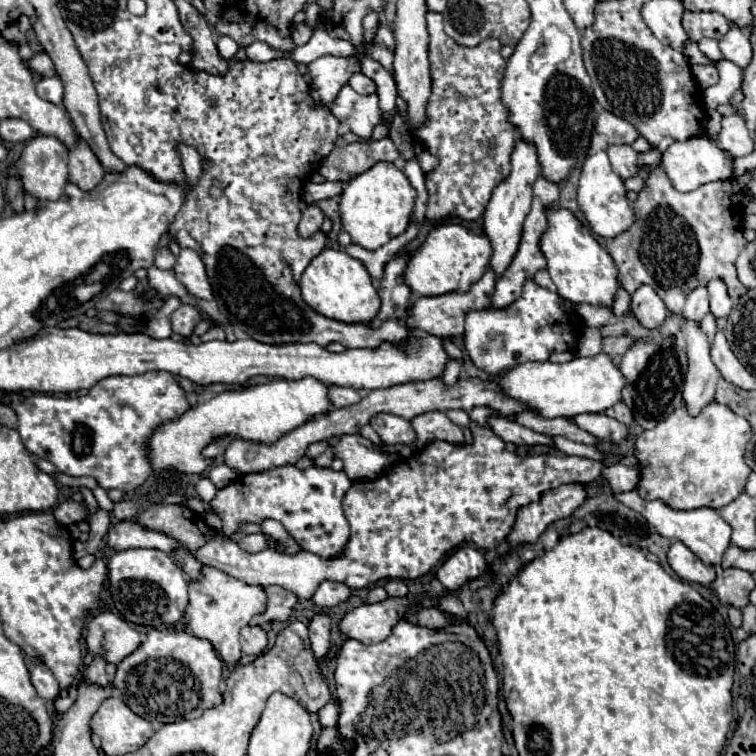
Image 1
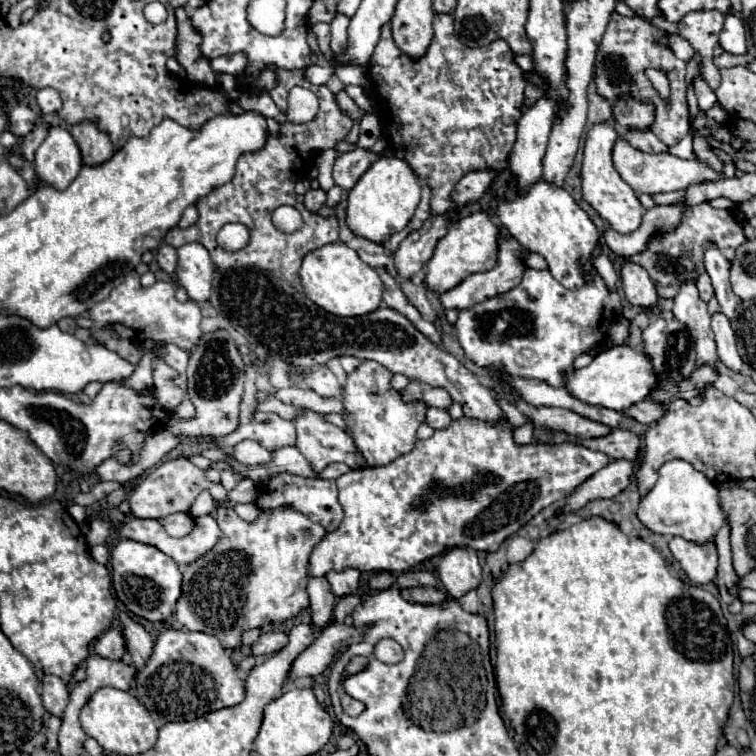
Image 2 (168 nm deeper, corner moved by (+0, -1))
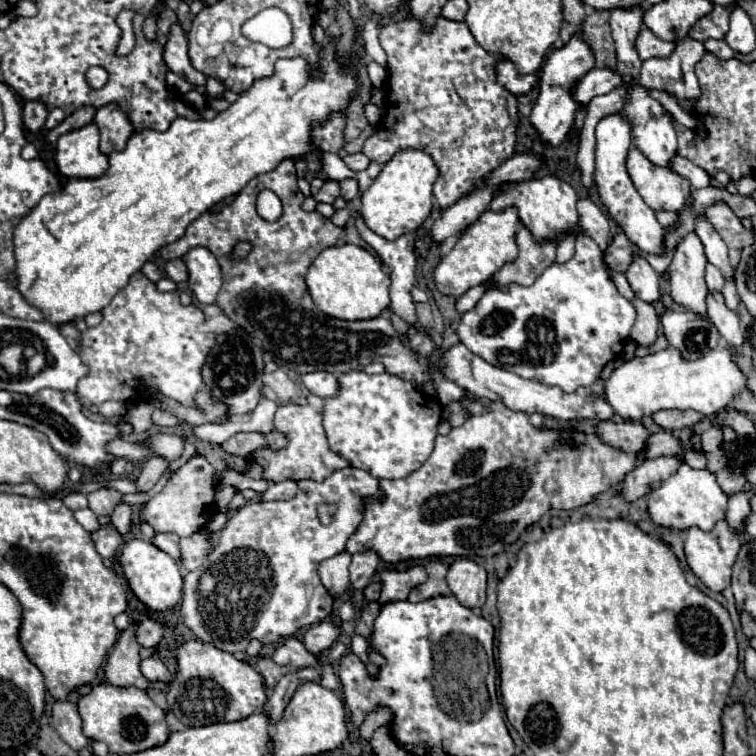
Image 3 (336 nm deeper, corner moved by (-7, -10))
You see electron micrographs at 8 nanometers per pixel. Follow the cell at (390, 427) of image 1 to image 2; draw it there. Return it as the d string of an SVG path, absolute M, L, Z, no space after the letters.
M362 361L362 365L348 375L342 395L346 407L346 423L352 429L356 447L362 451L370 467L388 465L400 455L408 453L416 441L416 429L424 421L424 403L402 403L394 389L388 389L388 369L376 361Z

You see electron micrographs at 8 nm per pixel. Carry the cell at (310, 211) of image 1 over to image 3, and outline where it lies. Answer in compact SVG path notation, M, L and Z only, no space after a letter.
M325 180L325 184L323 184L323 188L315 194L315 200L317 202L327 202L327 204L333 204L335 200L337 200L337 196L339 196L339 182L337 180Z

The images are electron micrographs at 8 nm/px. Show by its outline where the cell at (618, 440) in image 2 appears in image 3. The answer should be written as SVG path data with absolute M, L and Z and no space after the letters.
M661 430L657 434L653 434L649 438L649 446L645 454L639 454L639 460L643 458L659 458L659 456L675 456L675 454L683 454L683 444L681 440L677 440L671 432Z

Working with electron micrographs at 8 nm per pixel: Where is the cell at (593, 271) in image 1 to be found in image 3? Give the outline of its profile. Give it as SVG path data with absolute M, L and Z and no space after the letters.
M543 176L543 178L533 178L525 182L515 182L515 184L503 184L501 190L493 196L489 208L499 212L509 206L515 206L519 210L521 222L533 232L537 240L543 238L553 238L557 232L571 232L579 220L577 214L577 194L571 188L571 184L555 178L555 176Z

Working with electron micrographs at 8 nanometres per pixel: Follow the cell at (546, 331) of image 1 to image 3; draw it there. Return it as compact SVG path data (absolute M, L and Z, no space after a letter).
M579 234L571 260L565 264L551 264L531 286L513 284L507 286L507 290L487 290L477 306L461 316L457 334L473 354L497 368L537 380L545 386L559 386L565 392L575 392L581 386L591 386L599 378L603 366L623 354L633 322L635 308L617 292L613 280L605 272L603 252L587 234Z

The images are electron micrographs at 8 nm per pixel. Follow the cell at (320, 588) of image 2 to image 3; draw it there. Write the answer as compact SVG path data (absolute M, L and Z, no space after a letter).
M339 552L333 558L327 558L319 566L319 576L323 586L331 592L333 598L345 592L349 584L349 564L351 564L351 554L349 552Z

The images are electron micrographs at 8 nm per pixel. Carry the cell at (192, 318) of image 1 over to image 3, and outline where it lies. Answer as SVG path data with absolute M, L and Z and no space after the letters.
M141 272L133 274L129 284L119 290L113 300L103 308L103 322L95 328L87 328L81 334L81 360L89 368L89 374L79 380L77 394L85 404L103 404L107 400L141 402L149 398L149 386L159 394L181 402L183 406L193 406L193 396L205 388L201 378L201 368L207 354L215 346L215 334L203 332L205 316L195 306L183 306L179 302L179 292L159 292L157 286L145 278Z

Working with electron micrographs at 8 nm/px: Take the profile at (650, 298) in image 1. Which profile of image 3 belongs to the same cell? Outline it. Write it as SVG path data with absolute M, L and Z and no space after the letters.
M635 254L633 262L629 264L627 272L625 272L633 292L637 294L637 298L645 300L645 302L657 302L659 300L659 274L649 266L649 262Z

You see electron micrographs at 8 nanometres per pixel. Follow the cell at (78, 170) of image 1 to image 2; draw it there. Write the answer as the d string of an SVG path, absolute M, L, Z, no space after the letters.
M94 123L74 125L70 133L80 147L82 165L102 165L102 161L108 161L114 155L114 147L108 135L100 133Z

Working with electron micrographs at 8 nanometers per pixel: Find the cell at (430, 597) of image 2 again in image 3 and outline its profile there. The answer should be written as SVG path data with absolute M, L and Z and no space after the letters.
M431 560L427 564L427 582L417 584L411 590L409 602L421 602L433 596L449 596L451 590L445 582L445 574L447 574L447 566L441 560Z

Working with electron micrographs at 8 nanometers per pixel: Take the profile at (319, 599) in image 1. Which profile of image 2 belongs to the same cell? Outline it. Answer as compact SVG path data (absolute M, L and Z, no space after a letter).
M346 569L346 571L330 571L326 573L326 581L330 585L330 591L336 595L336 597L346 597L346 595L354 595L356 589L358 589L358 579L360 579L360 573L356 569Z

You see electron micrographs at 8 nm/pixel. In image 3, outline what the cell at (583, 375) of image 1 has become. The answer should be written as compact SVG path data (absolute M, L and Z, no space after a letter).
M669 346L667 350L661 350L657 354L633 358L633 360L625 362L621 368L617 368L611 374L611 378L605 382L605 398L623 420L641 420L643 416L651 416L665 408L697 410L703 416L711 416L711 414L717 414L719 410L723 410L745 388L745 382L747 382L747 374L741 372L741 368L733 360L733 354L727 348L713 348L709 354L689 362L689 360L681 358L681 354L677 354L677 350L673 350Z

